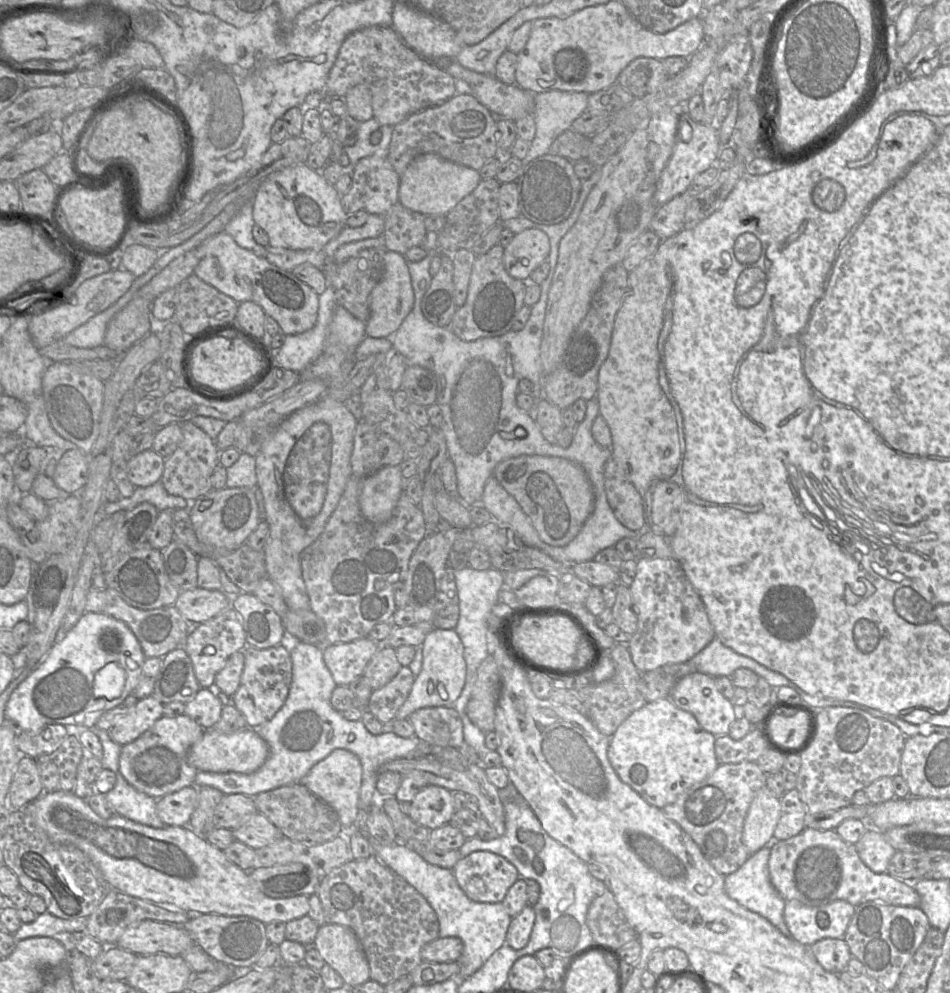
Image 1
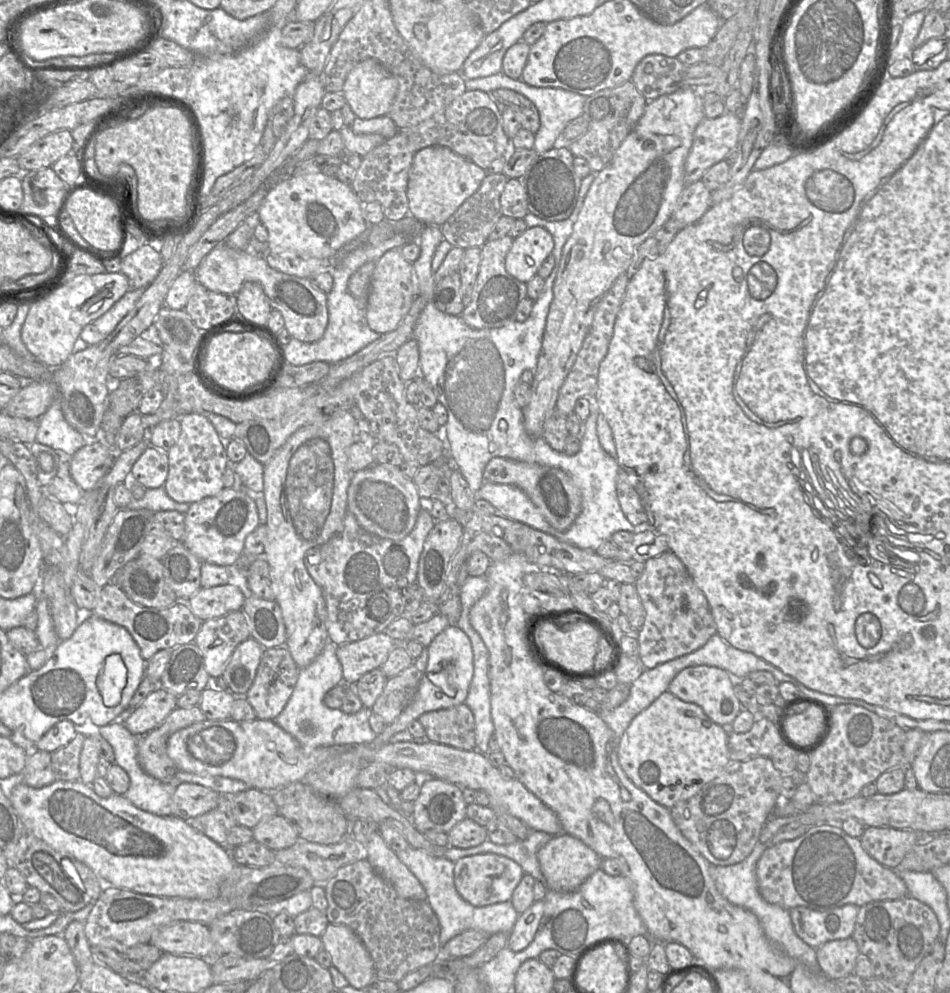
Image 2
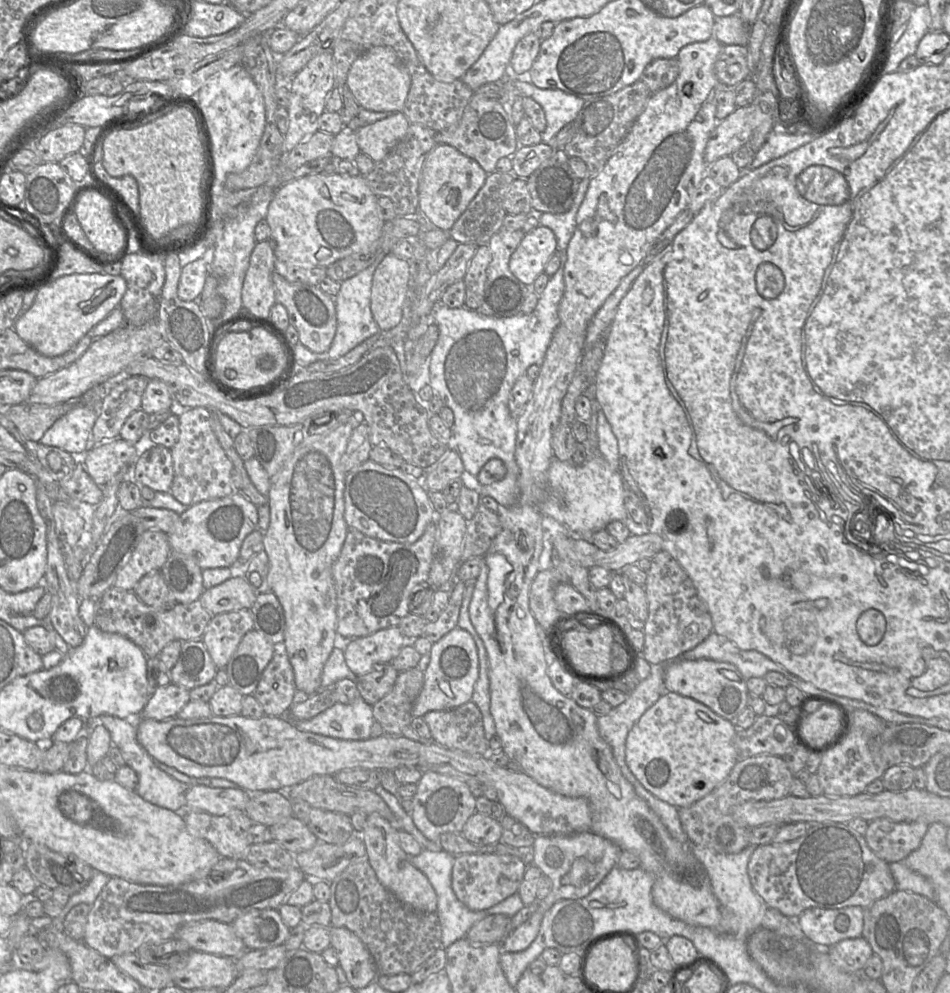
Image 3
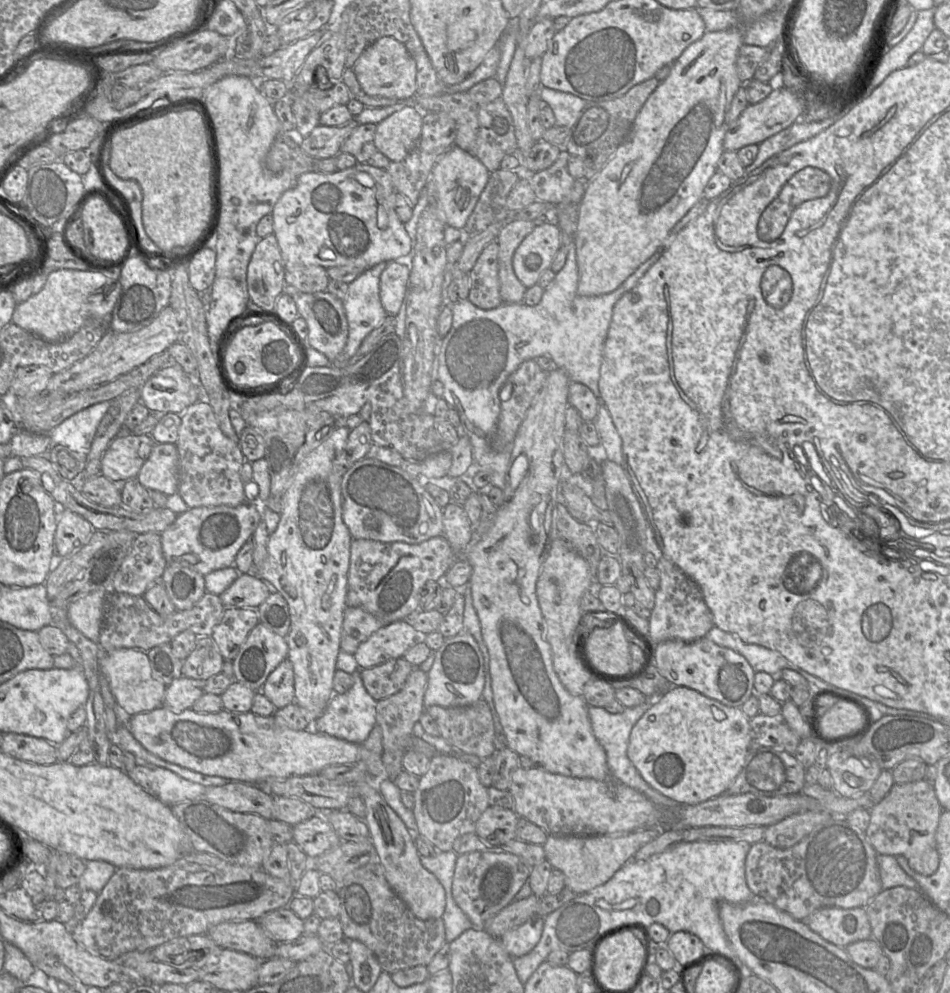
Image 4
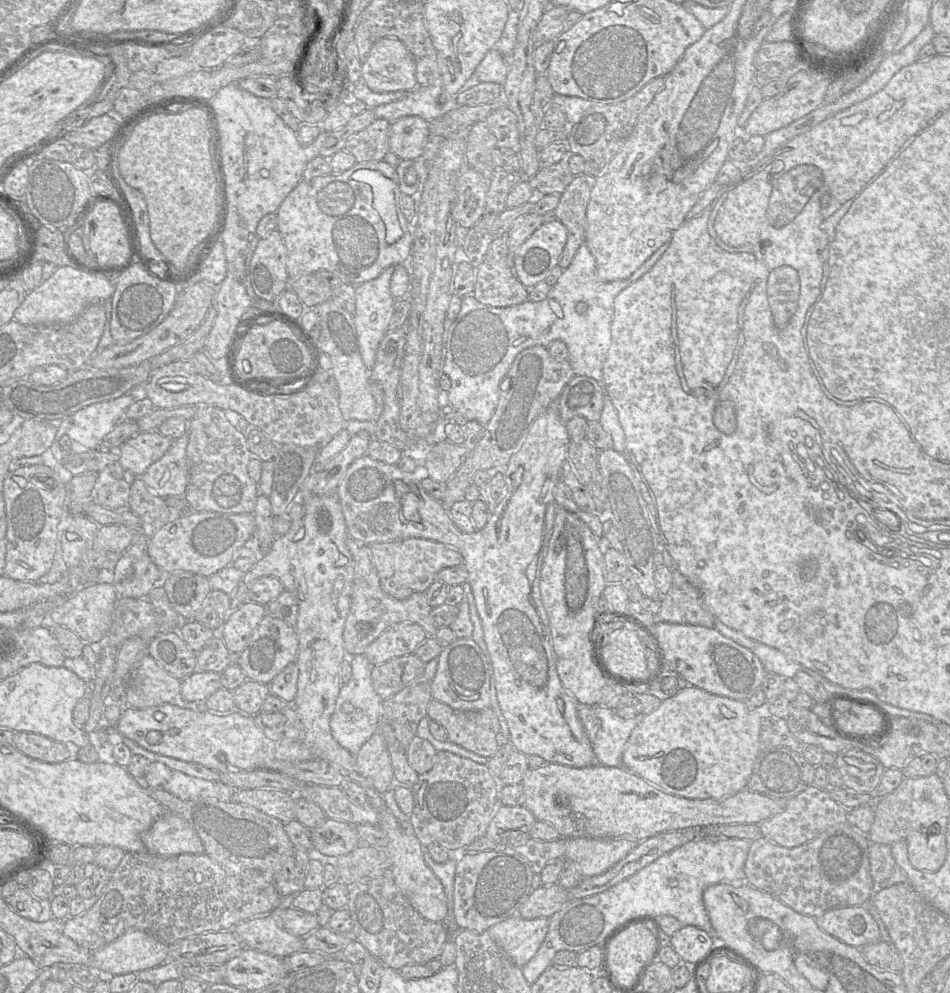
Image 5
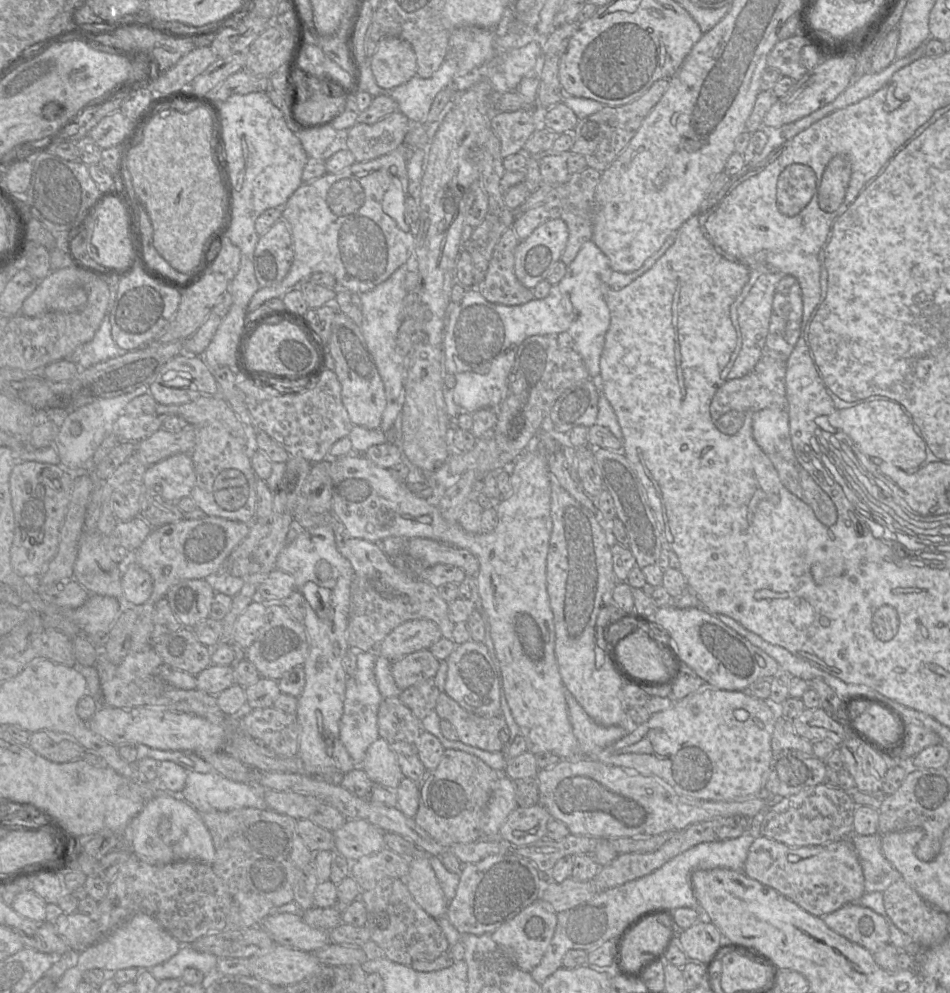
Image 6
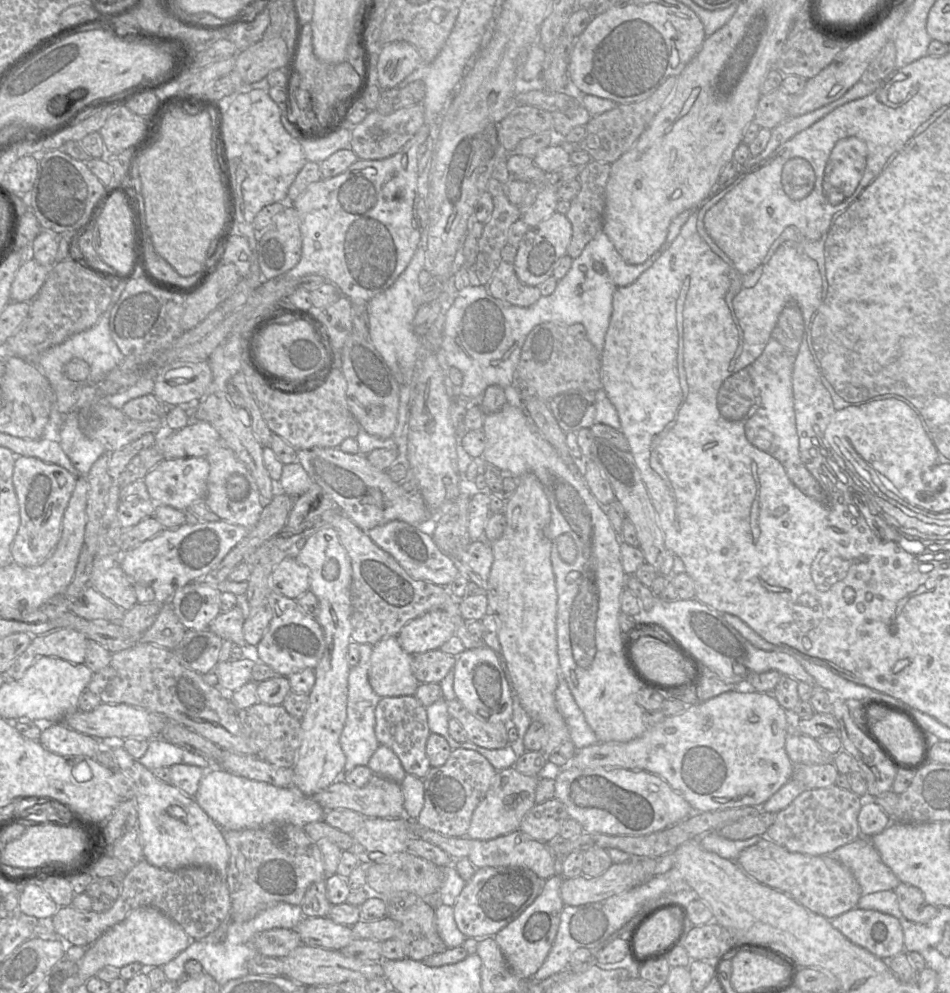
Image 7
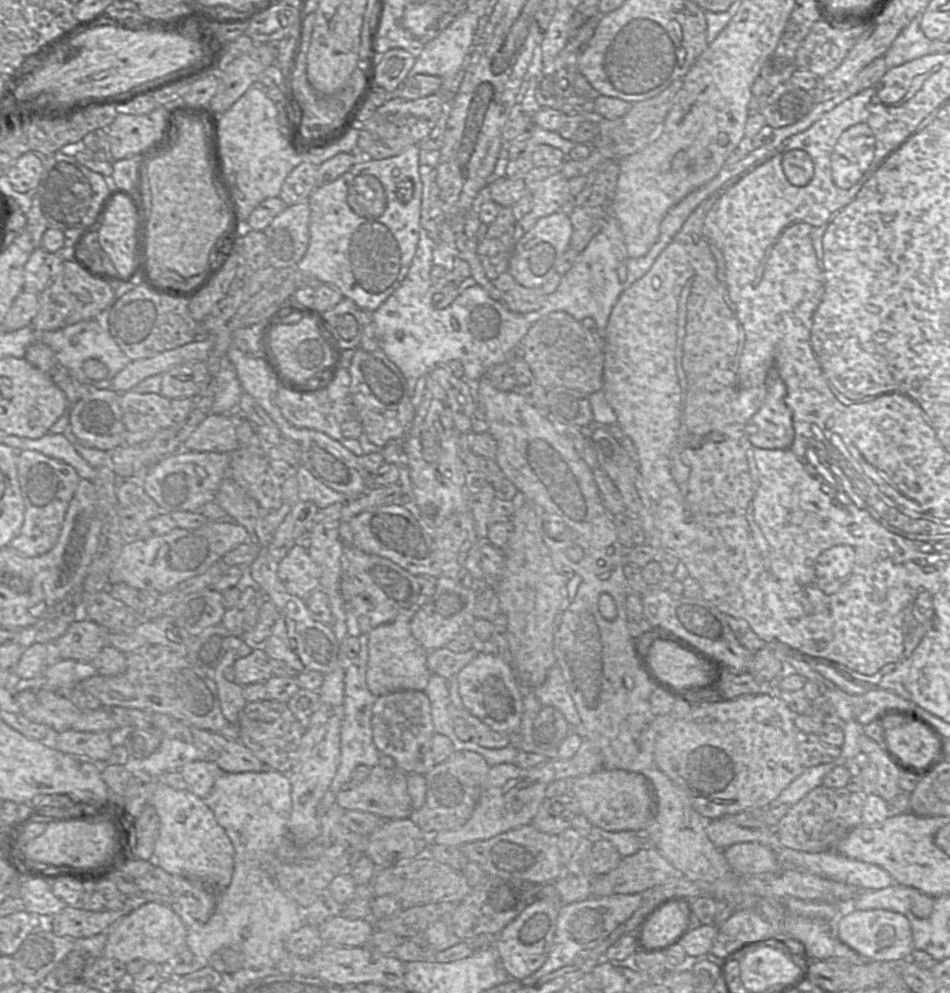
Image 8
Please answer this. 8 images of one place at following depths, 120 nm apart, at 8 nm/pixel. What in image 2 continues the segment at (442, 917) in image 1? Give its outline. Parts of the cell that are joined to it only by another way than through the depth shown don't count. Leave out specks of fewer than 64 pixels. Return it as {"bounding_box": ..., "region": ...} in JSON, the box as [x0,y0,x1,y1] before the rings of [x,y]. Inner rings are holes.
{"bounding_box":[395,847,520,946],"region":[[[412,847],[395,853],[399,860],[418,879],[427,894],[427,902],[439,921],[441,946],[467,930],[480,930],[489,936],[498,932],[509,934],[512,931],[520,914],[514,909],[511,901],[484,907],[475,907],[465,901],[455,887],[454,862],[445,857],[429,855],[420,849]]]}

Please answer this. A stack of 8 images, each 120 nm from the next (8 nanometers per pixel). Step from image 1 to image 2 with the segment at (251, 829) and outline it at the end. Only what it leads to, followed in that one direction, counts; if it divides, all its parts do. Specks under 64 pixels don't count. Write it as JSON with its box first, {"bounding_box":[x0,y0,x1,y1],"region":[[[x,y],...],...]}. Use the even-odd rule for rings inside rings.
{"bounding_box":[252,815,300,851],"region":[[[280,815],[264,819],[252,828],[253,840],[276,851],[300,841],[296,827]]]}

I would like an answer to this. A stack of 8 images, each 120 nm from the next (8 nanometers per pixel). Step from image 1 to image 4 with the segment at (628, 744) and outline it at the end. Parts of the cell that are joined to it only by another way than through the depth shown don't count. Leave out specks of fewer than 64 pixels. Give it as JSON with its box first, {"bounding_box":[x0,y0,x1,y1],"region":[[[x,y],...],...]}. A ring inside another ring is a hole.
{"bounding_box":[627,686,750,805],"region":[[[672,686],[652,701],[633,726],[627,756],[652,788],[680,805],[692,805],[726,792],[743,768],[750,742],[750,718],[740,707],[726,706],[684,686]],[[713,707],[725,713],[725,720],[714,718]]]}

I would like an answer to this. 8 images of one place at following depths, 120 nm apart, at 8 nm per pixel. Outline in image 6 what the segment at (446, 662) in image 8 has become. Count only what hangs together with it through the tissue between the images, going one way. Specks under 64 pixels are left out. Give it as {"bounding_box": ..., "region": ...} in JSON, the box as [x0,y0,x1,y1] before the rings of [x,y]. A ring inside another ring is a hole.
{"bounding_box":[391,649,440,691],"region":[[[429,649],[411,653],[392,662],[391,673],[398,688],[403,691],[419,682],[434,679],[440,660]]]}

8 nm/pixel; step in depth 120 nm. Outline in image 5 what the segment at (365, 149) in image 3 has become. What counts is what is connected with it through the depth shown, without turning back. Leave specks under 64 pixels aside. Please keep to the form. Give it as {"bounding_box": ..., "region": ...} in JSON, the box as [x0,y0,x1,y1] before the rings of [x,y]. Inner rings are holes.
{"bounding_box":[389,116,429,160],"region":[[[405,116],[391,123],[389,147],[400,160],[415,160],[429,140],[429,122],[418,116]]]}

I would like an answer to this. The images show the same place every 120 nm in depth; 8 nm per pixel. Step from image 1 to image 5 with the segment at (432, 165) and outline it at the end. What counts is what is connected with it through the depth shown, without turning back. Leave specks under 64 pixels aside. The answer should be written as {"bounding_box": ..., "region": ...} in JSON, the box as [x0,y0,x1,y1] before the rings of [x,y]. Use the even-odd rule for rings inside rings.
{"bounding_box":[453,162,489,229],"region":[[[466,162],[457,180],[457,203],[453,209],[457,225],[470,229],[481,219],[488,189],[489,181]]]}

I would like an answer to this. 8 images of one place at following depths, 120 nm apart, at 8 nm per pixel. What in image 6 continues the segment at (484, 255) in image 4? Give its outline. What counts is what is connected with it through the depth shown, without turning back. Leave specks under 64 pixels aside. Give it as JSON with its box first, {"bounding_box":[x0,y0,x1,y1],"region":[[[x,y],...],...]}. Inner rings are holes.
{"bounding_box":[477,229,534,305],"region":[[[507,229],[492,253],[484,279],[477,290],[489,302],[522,305],[534,299],[531,289],[523,286],[514,273],[515,251],[520,240],[514,229]]]}

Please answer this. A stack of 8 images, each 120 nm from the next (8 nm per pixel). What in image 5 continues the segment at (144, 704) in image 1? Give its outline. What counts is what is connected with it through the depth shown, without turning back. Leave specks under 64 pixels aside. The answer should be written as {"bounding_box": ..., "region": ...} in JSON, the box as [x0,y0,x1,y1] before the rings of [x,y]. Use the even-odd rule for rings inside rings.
{"bounding_box":[180,672,221,705],"region":[[[193,672],[181,681],[180,695],[187,705],[199,705],[221,688],[217,672]]]}

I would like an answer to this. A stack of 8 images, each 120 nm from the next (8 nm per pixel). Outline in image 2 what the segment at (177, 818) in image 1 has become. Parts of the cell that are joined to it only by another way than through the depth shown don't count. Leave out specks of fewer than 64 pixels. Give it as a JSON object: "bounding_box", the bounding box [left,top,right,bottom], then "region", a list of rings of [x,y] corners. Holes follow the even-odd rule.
{"bounding_box":[171,783,221,822],"region":[[[175,783],[171,797],[171,815],[188,822],[214,809],[221,794],[199,784]]]}

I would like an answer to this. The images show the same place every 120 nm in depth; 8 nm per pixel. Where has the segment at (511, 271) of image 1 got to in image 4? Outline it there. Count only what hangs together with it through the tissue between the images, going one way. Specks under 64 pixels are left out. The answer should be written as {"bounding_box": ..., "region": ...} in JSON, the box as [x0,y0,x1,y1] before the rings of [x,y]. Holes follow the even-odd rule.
{"bounding_box":[513,223,561,287],"region":[[[557,223],[535,226],[513,256],[513,269],[519,281],[526,287],[534,286],[543,271],[549,269],[561,246],[561,230]]]}

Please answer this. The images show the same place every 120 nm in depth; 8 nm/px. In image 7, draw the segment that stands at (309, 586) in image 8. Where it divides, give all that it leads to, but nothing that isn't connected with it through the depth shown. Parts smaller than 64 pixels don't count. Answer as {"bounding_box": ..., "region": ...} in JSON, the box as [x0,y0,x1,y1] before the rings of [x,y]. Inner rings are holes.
{"bounding_box":[270,555,310,600],"region":[[[288,555],[275,565],[270,578],[270,591],[296,600],[301,595],[309,591],[309,586],[310,570],[308,567],[300,564],[294,555]]]}

